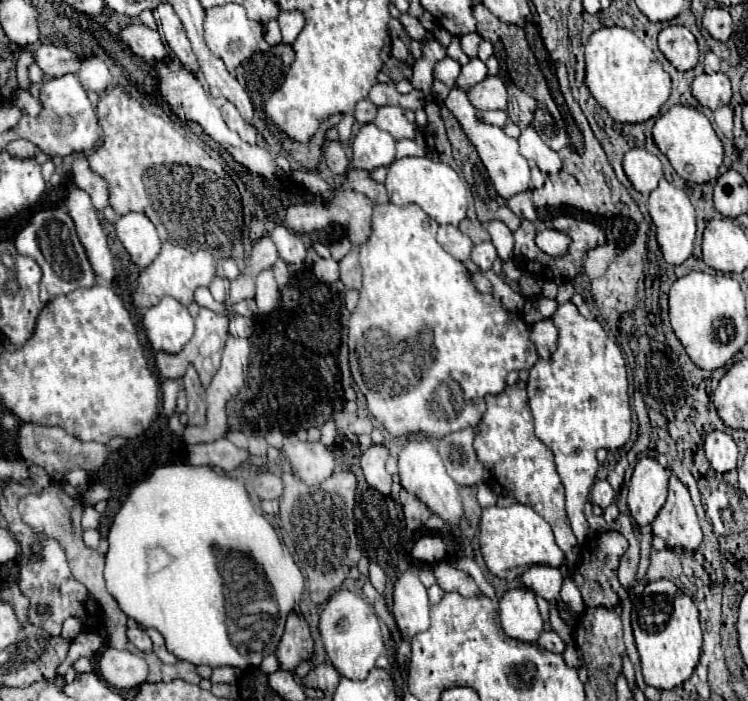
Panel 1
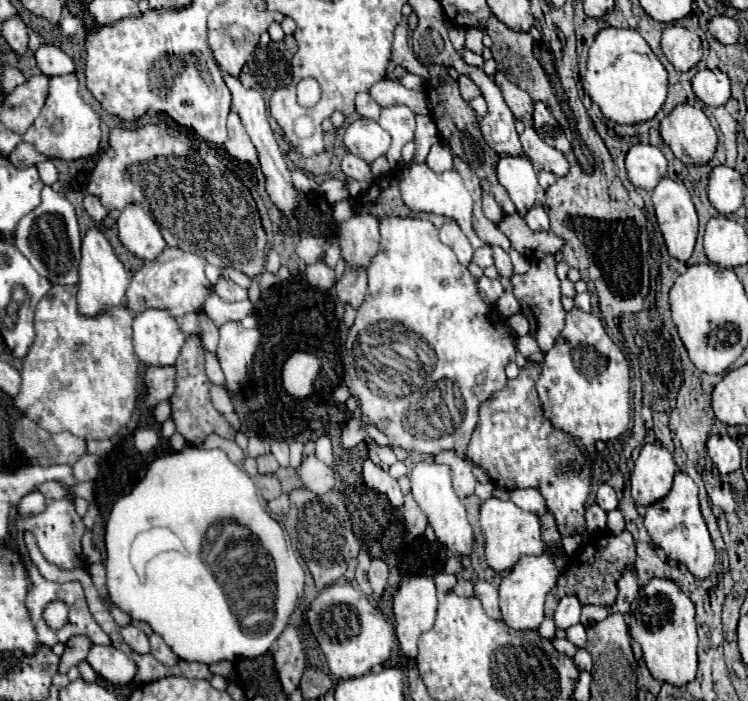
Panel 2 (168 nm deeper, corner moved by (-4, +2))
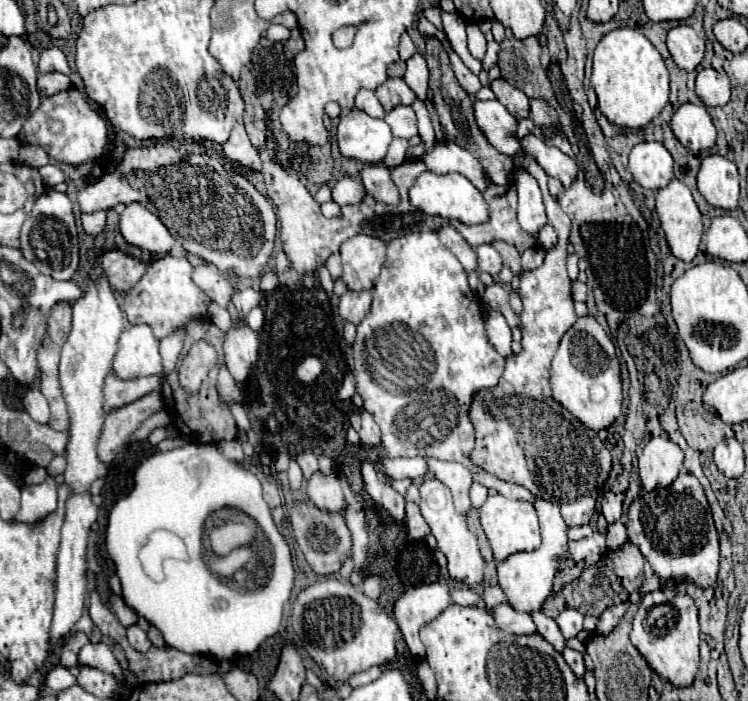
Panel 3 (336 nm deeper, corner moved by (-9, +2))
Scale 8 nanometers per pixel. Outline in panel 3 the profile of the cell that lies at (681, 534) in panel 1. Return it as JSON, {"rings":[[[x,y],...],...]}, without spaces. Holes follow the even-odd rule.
{"rings":[[[687,471],[669,487],[659,487],[639,495],[627,513],[627,535],[649,561],[661,585],[691,581],[697,587],[713,587],[719,571],[719,537],[713,525],[701,483]]]}

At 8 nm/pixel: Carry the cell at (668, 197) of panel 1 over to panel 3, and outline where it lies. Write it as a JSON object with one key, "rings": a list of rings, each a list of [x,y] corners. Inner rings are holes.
{"rings":[[[673,179],[665,189],[657,191],[657,215],[661,221],[661,229],[667,235],[667,243],[671,253],[689,263],[695,255],[697,255],[697,247],[701,243],[703,237],[703,221],[701,221],[701,213],[693,201],[693,195],[689,191],[687,185],[683,185],[679,179]]]}

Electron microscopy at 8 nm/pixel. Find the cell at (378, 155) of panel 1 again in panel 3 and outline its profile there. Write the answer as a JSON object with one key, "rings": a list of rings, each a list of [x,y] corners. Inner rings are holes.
{"rings":[[[359,109],[345,113],[337,125],[337,145],[341,155],[365,165],[381,163],[391,139],[391,127],[383,119],[369,117]]]}

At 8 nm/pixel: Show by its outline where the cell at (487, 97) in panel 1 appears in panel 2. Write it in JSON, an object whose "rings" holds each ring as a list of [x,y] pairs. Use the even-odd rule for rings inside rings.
{"rings":[[[460,77],[458,85],[460,85],[460,93],[462,93],[464,101],[472,101],[474,97],[482,95],[482,93],[480,93],[480,89],[478,89],[478,87],[468,79],[468,77]]]}

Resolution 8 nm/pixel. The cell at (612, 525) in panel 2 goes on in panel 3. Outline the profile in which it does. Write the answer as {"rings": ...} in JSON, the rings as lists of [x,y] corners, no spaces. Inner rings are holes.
{"rings":[[[617,521],[617,523],[611,523],[611,525],[607,527],[607,535],[605,535],[605,539],[607,539],[607,551],[609,551],[609,553],[621,549],[623,543],[627,541],[625,525],[619,523],[619,521]]]}

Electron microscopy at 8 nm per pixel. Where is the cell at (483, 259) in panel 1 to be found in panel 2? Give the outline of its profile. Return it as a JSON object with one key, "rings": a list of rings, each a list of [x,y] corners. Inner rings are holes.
{"rings":[[[484,245],[480,249],[474,251],[474,263],[478,263],[482,269],[494,265],[494,257],[492,257],[492,247],[490,245]]]}

